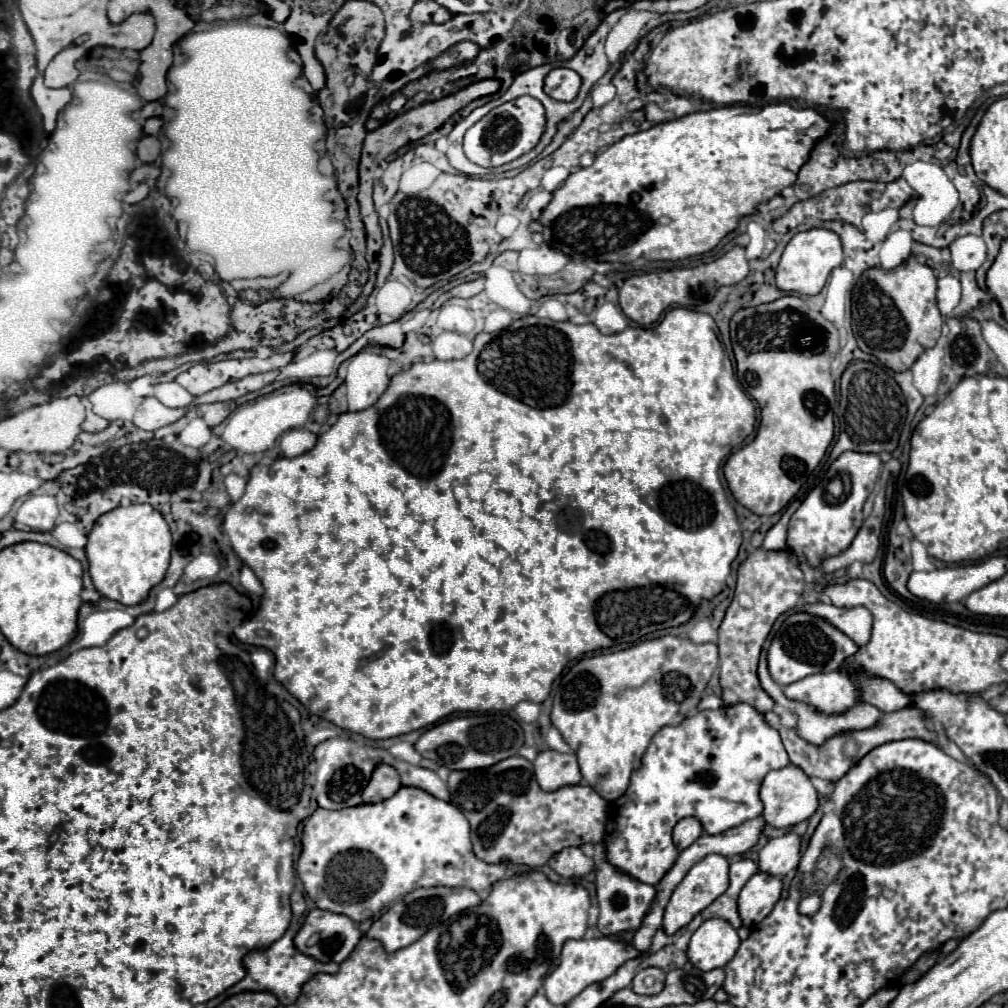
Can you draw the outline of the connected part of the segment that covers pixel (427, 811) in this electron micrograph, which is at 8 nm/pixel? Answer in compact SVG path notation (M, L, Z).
M407 786L379 804L361 804L337 812L317 808L311 818L303 822L301 854L297 858L297 876L315 906L335 914L345 914L353 922L377 916L397 898L423 886L471 888L483 892L497 880L505 878L505 870L507 864L485 864L475 858L469 842L469 822L455 804L439 800L425 790Z

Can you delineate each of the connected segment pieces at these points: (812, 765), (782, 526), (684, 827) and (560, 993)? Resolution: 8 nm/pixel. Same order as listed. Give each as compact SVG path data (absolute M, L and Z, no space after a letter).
M767 712L765 718L775 730L779 730L791 764L801 766L809 776L837 782L841 776L845 776L845 772L849 772L853 762L843 762L843 734L827 738L823 744L809 744L793 728L785 728L775 712Z
M791 508L785 510L781 520L767 532L767 538L765 538L765 544L763 544L767 550L781 552L781 548L787 548L785 536L787 536L787 522L789 522L789 518L791 518Z
M683 818L675 830L673 830L673 842L677 844L679 850L689 848L689 844L693 844L699 836L703 834L701 822L697 818Z
M601 936L593 940L567 940L561 952L561 962L559 966L545 978L545 994L551 1004L567 1004L571 1002L577 994L581 994L589 984L601 982L609 978L617 968L621 968L627 960L641 958L643 952L633 948L633 944L625 944L613 937Z

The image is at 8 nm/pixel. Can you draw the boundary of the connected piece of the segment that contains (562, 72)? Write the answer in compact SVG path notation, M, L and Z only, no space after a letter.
M555 68L545 78L545 92L555 100L571 102L577 98L579 88L581 88L581 76L577 76L577 72L569 68Z

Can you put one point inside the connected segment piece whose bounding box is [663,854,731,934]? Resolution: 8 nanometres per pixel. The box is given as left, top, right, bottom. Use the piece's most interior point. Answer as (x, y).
(709, 877)

